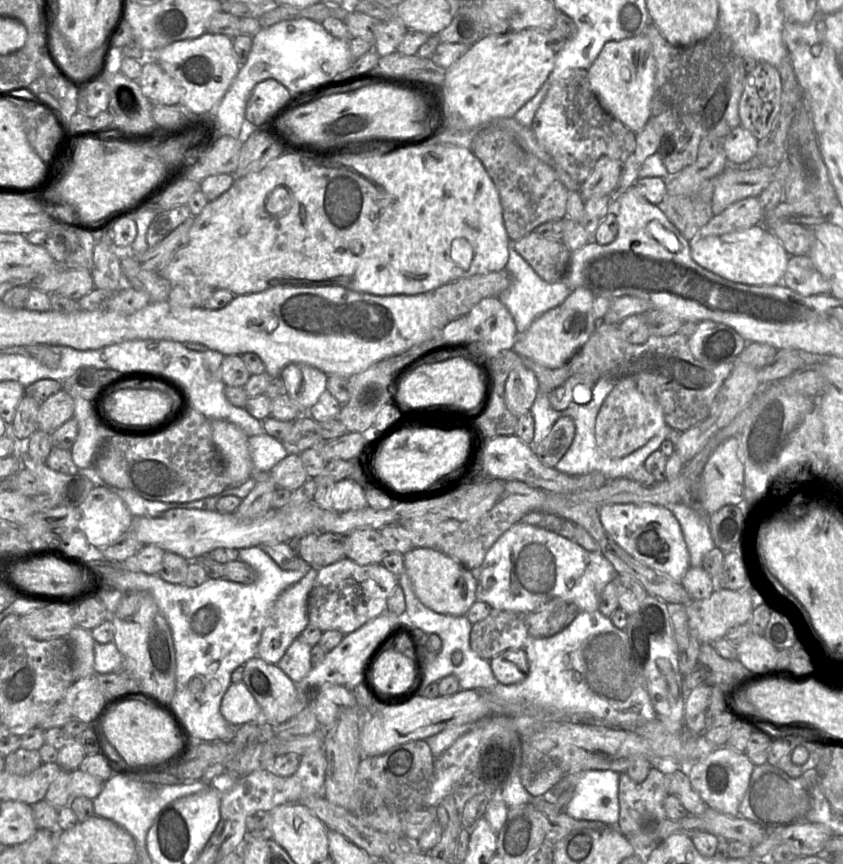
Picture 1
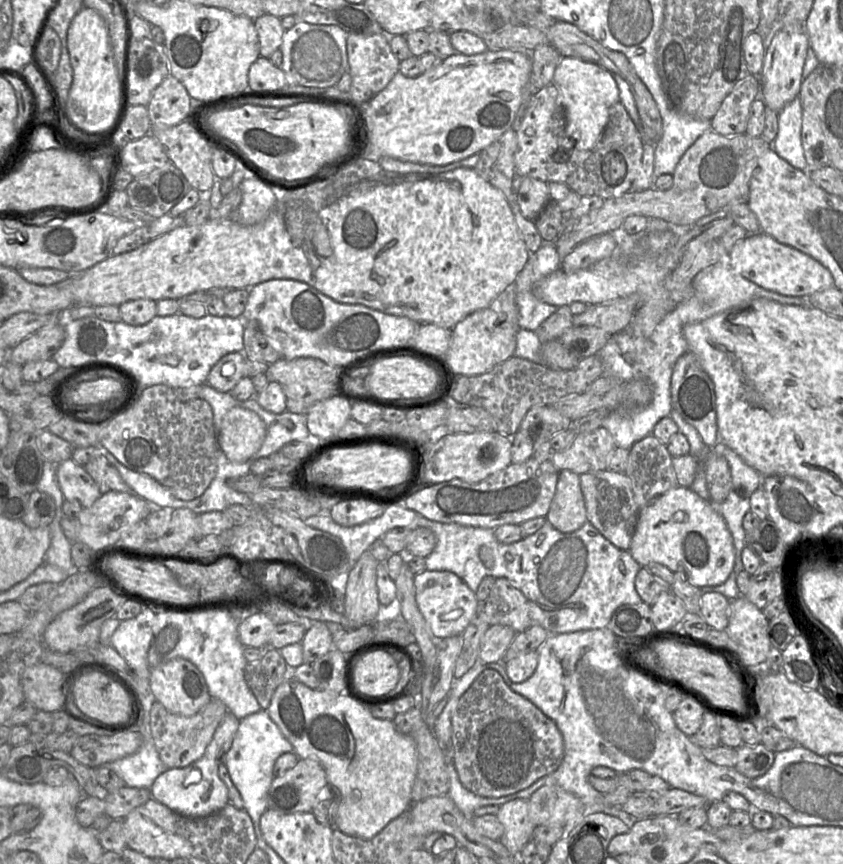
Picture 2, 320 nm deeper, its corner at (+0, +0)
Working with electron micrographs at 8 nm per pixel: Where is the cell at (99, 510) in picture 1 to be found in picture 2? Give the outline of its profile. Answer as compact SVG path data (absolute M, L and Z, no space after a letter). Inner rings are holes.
M69 458L58 464L56 472L65 500L78 501L82 508L88 508L101 496L97 483L73 459Z

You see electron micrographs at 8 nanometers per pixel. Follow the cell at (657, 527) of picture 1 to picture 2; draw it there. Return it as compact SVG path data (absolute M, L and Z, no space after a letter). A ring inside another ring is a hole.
M681 486L670 489L639 510L629 552L640 566L660 563L673 573L680 573L682 578L696 587L723 584L730 576L735 562L733 539L723 517L689 487Z

